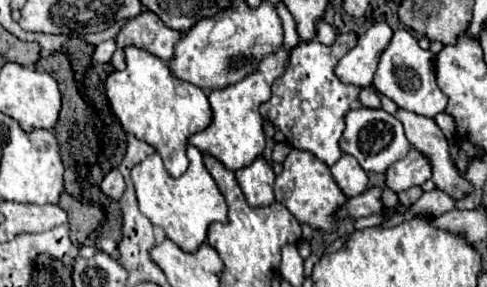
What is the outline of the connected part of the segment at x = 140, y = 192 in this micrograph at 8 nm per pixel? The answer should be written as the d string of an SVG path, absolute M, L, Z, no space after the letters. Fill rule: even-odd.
M190 145L190 167L178 179L170 177L162 165L158 153L152 153L142 163L132 167L132 181L136 187L140 211L158 227L166 231L166 237L172 239L182 251L194 253L208 237L208 227L212 223L226 223L226 201L218 191L216 181L206 171L202 163L202 153Z

